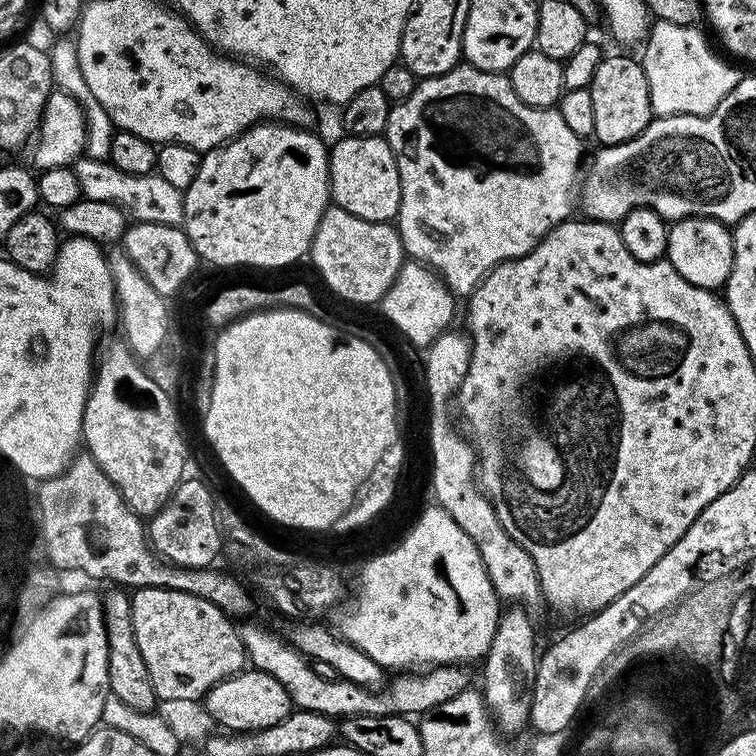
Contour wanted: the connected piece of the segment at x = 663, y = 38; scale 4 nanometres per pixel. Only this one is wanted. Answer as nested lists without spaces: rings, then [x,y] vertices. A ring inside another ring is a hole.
[[[655,19],[649,27],[640,61],[650,87],[651,108],[656,116],[708,116],[737,85],[740,73],[720,60],[695,25]]]

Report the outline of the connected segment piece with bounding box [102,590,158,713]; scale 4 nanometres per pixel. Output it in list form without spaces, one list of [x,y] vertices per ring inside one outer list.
[[[112,590],[116,592],[103,593],[104,625],[106,626],[106,638],[108,639],[108,690],[111,696],[126,702],[134,710],[151,713],[157,707],[154,682],[150,682],[150,670],[146,670],[146,661],[142,659],[142,650],[138,650],[138,638],[134,638],[134,622],[132,621],[132,598],[127,591]]]

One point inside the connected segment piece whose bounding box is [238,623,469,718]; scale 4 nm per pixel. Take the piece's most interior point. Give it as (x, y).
(420, 693)

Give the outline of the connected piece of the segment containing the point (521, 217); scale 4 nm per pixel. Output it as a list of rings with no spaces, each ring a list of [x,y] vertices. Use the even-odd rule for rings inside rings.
[[[457,66],[441,76],[421,79],[417,84],[420,85],[401,104],[393,103],[388,119],[386,139],[398,162],[398,174],[402,186],[400,213],[396,215],[394,224],[399,231],[405,253],[415,263],[431,268],[437,276],[441,277],[446,287],[452,291],[453,297],[467,298],[484,281],[490,269],[497,268],[507,260],[517,260],[530,254],[530,250],[534,250],[534,246],[542,242],[542,238],[548,231],[557,228],[563,220],[573,215],[578,204],[578,185],[582,180],[582,160],[580,164],[582,138],[574,134],[570,126],[566,126],[566,121],[556,108],[526,106],[526,102],[522,102],[518,94],[514,94],[514,86],[502,72],[483,72],[471,66]]]

